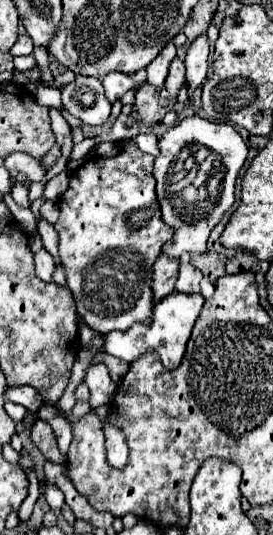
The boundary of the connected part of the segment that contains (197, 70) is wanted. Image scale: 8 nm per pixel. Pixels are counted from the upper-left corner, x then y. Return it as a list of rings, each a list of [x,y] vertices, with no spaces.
[[[200,35],[188,49],[186,55],[186,83],[188,83],[188,101],[192,93],[204,83],[208,75],[208,37]]]

